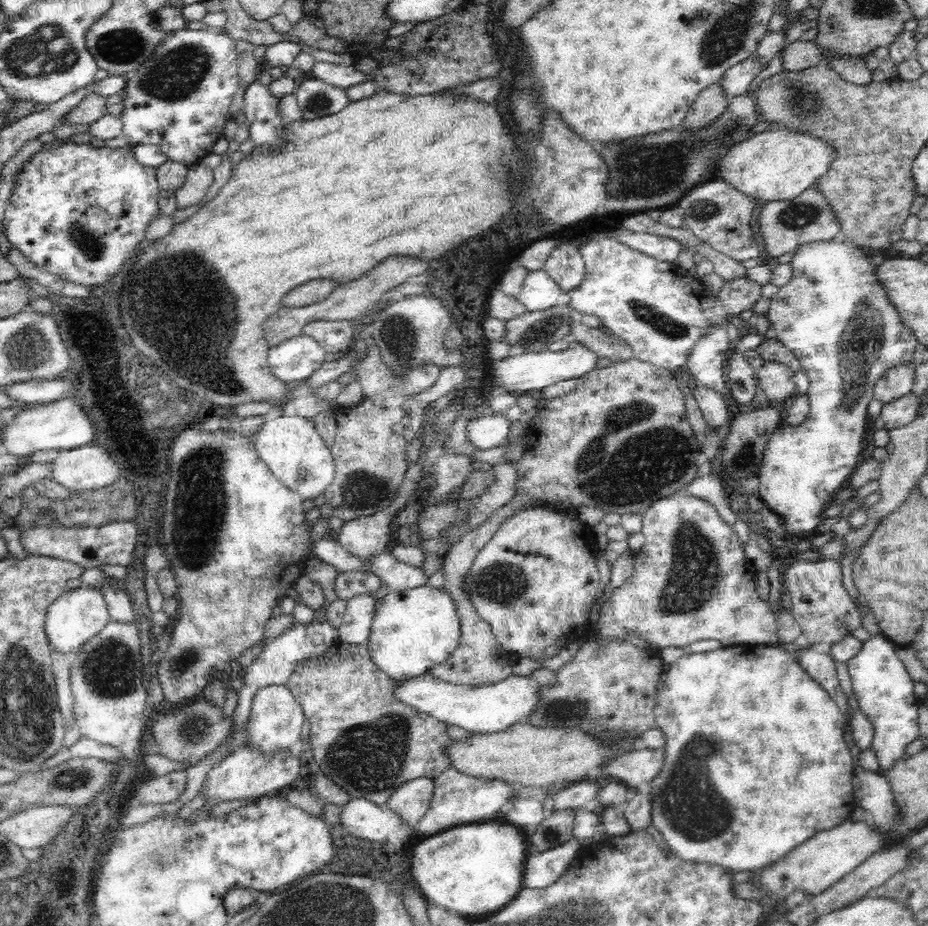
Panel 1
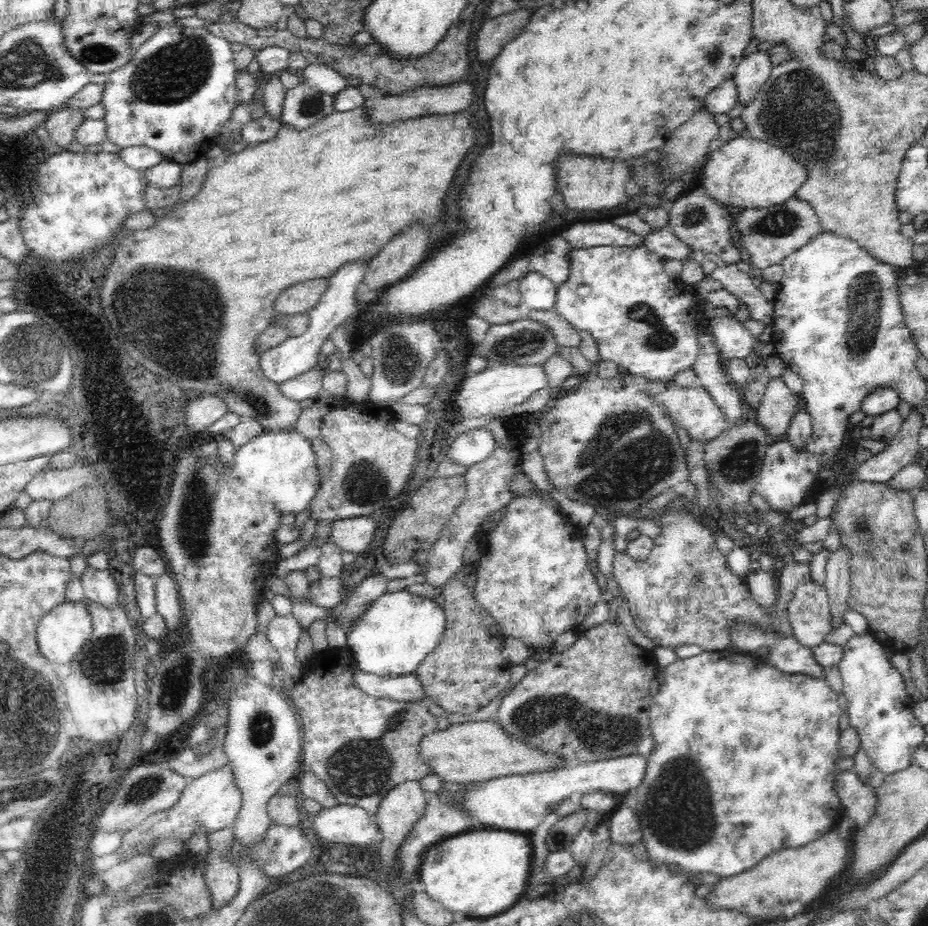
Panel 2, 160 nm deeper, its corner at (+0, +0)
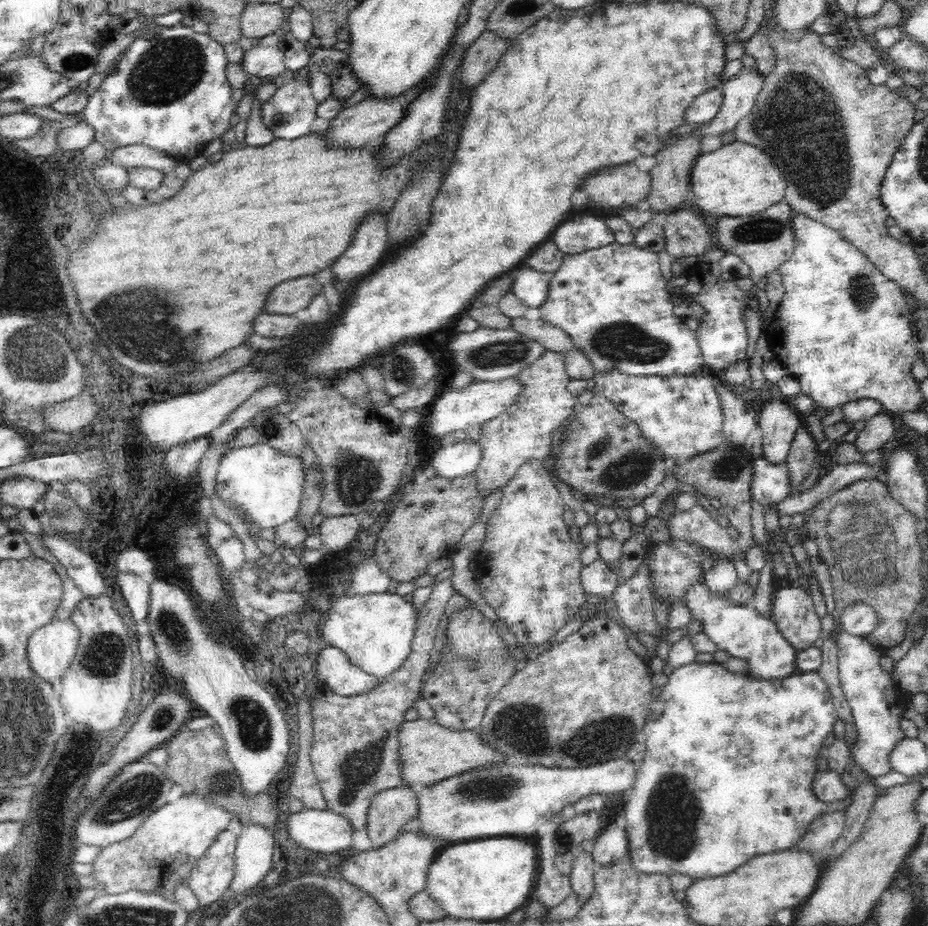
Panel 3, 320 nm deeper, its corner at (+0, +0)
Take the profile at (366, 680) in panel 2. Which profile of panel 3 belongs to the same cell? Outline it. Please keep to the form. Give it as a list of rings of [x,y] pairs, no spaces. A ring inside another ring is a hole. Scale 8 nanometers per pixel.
[[[324,646],[319,651],[314,668],[319,686],[327,686],[332,692],[344,696],[364,694],[381,683],[380,677],[366,674],[354,666],[346,653],[335,646]]]

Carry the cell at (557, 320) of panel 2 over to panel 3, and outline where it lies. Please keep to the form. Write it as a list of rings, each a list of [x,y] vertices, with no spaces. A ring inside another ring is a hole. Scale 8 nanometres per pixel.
[[[524,318],[511,319],[511,328],[544,348],[566,353],[574,349],[573,340],[561,329],[542,319],[529,320]]]

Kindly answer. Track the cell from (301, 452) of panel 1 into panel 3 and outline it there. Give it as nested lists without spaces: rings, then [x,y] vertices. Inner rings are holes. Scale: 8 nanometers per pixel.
[[[260,442],[254,446],[229,448],[224,453],[217,470],[215,492],[218,498],[230,506],[234,512],[244,511],[246,518],[243,521],[248,527],[256,525],[259,529],[276,529],[296,518],[296,513],[302,502],[305,480],[306,472],[304,472],[300,456],[280,453],[274,446]]]

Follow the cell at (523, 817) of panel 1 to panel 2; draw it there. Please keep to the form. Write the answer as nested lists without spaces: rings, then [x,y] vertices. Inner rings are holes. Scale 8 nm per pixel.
[[[630,754],[600,761],[568,763],[551,771],[530,773],[473,783],[462,794],[463,810],[471,815],[476,828],[530,832],[541,824],[546,814],[574,792],[625,793],[638,788],[646,772],[647,758],[642,754]]]

